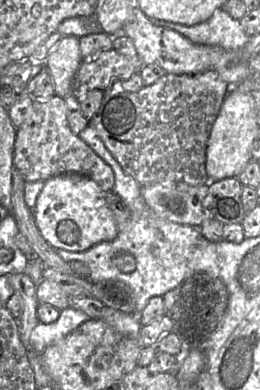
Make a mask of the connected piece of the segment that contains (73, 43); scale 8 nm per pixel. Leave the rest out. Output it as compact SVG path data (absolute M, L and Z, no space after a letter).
M62 36L45 60L46 68L53 78L55 95L63 99L71 95L82 60L79 38Z

